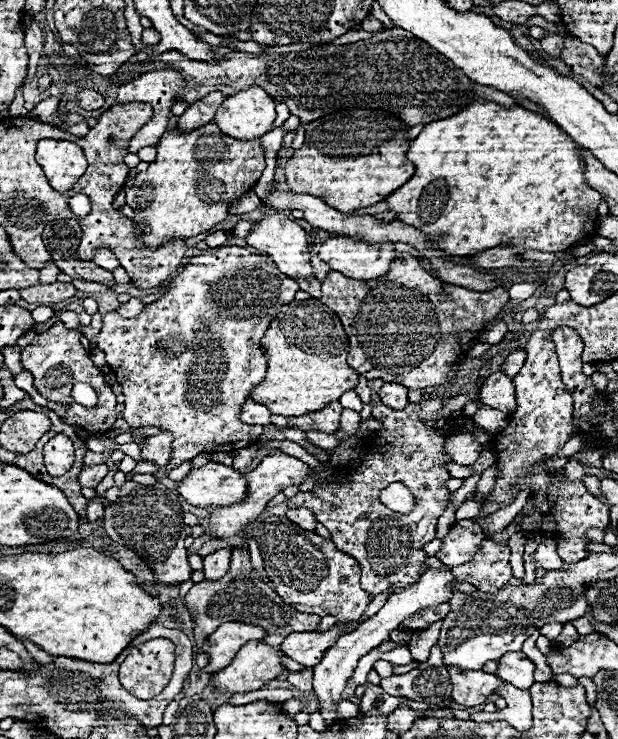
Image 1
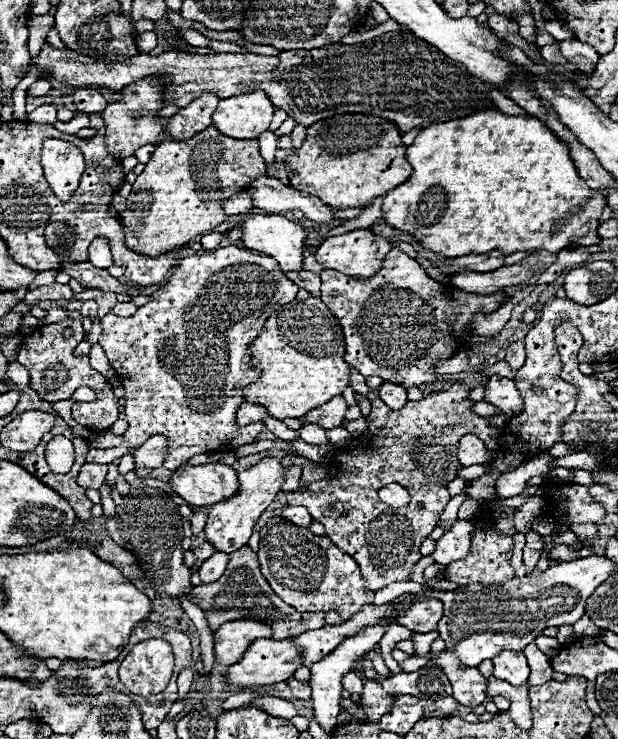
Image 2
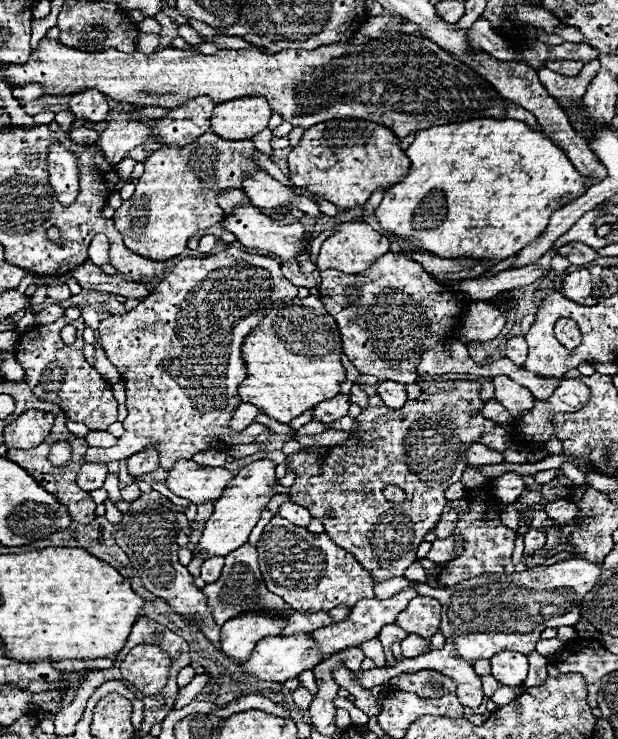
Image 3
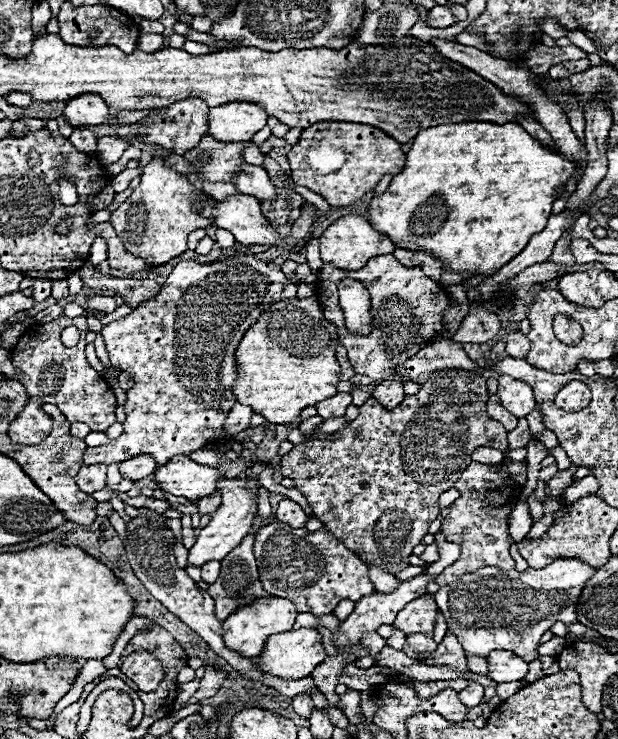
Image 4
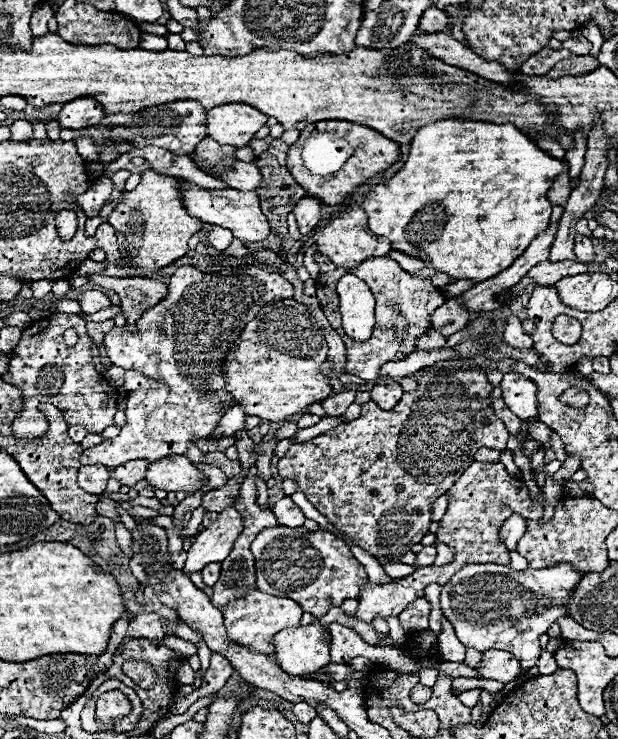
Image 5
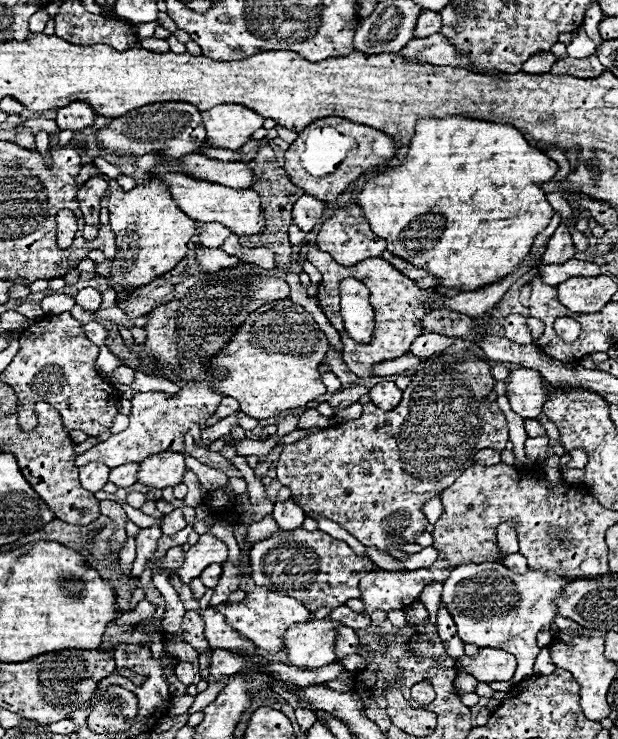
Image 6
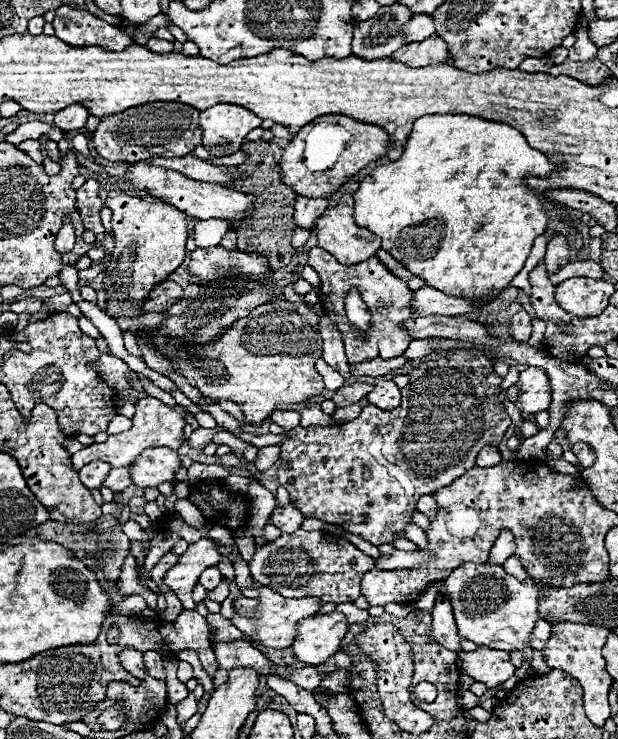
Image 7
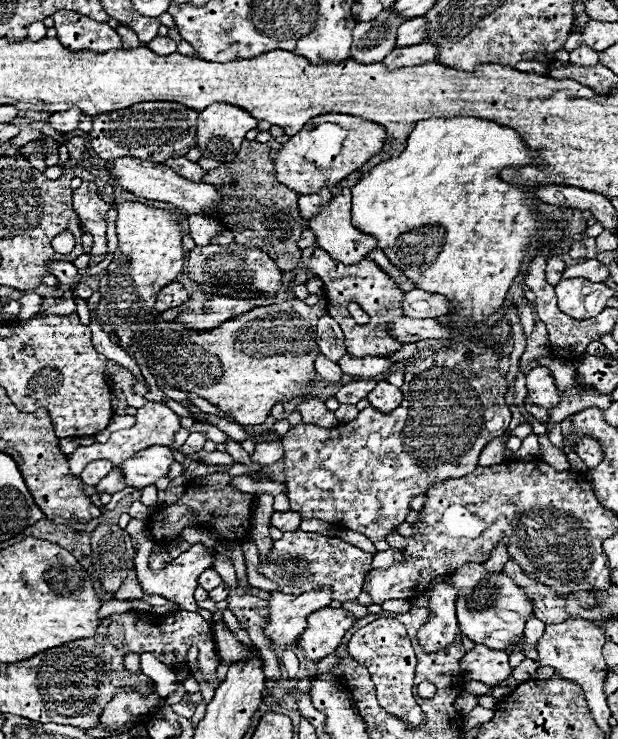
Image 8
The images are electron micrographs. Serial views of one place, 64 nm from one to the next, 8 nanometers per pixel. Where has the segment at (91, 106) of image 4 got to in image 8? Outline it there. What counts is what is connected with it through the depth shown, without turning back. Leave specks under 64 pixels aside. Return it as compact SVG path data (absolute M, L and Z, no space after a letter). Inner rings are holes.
M76 106L70 108L70 110L64 110L64 112L56 112L50 116L50 124L56 132L72 132L78 128L80 124L80 118L82 118L82 110L78 110Z

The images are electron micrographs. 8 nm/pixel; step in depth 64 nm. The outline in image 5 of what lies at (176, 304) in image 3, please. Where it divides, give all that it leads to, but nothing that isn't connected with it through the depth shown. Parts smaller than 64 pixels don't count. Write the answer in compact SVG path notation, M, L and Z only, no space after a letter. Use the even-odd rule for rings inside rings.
M252 262L244 266L226 266L218 270L204 272L196 266L180 266L172 274L168 282L168 294L148 308L134 326L114 326L104 334L104 346L108 348L108 358L114 366L120 366L124 370L138 370L140 374L148 376L150 380L156 380L158 388L140 388L128 394L126 398L126 424L122 426L122 432L112 438L104 440L98 446L92 446L84 450L80 464L104 464L108 468L116 468L124 462L144 458L144 460L162 460L172 454L186 454L190 444L196 444L198 438L208 440L218 426L222 418L222 410L226 410L234 398L230 392L224 390L226 376L224 376L224 360L230 352L232 344L244 330L244 326L258 316L260 308L264 308L270 302L280 302L284 298L294 296L294 286L278 272L266 270L268 266Z

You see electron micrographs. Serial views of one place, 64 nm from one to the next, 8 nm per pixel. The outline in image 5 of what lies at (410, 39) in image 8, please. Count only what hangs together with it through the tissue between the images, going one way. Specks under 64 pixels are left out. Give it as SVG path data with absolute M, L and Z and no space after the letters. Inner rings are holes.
M428 8L424 14L422 14L422 20L420 20L420 30L424 32L440 32L448 26L448 14L440 8Z

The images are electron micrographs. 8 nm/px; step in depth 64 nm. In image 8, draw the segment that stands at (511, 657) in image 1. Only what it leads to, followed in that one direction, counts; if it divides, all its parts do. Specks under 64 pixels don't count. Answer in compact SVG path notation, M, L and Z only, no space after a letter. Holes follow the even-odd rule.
M480 644L464 654L460 660L460 670L468 680L478 680L488 686L502 684L512 674L508 654L504 650L492 650Z

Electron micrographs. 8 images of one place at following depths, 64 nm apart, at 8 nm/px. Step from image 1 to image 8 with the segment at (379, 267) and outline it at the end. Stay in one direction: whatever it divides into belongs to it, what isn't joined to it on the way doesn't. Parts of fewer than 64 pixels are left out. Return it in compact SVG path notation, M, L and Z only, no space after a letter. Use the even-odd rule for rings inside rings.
M344 188L344 192L334 196L328 202L328 206L316 218L312 218L312 222L308 224L308 228L316 234L318 246L324 248L336 262L342 262L342 264L356 264L356 262L364 260L374 248L378 248L378 240L374 236L364 234L352 226L350 208L352 208L350 206L350 190Z

